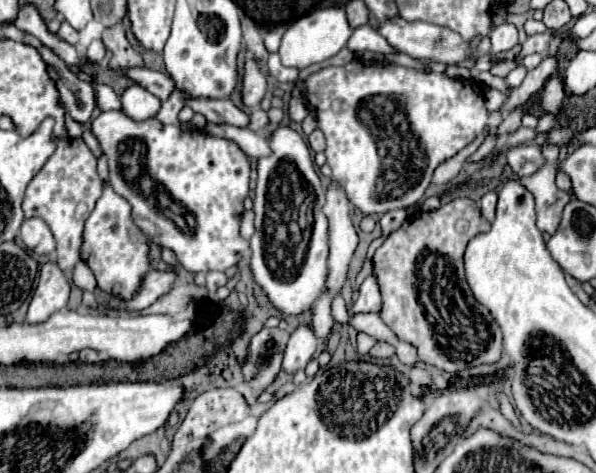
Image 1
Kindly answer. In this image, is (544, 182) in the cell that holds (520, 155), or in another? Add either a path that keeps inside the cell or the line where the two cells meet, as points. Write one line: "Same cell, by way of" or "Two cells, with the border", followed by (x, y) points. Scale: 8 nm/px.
Two cells, with the border (520, 179), (524, 178), (525, 176), (530, 176), (531, 174), (534, 174), (538, 170), (538, 167), (542, 166), (544, 158), (541, 154), (540, 145)

